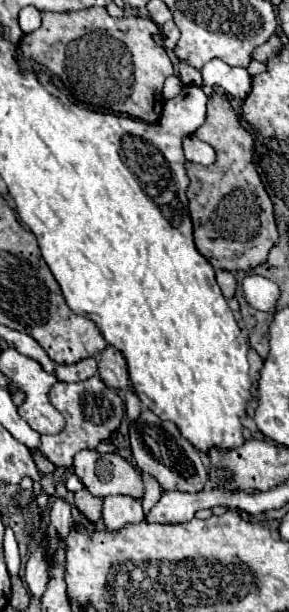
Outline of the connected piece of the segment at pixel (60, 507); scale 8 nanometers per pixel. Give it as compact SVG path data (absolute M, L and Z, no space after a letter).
M54 499L52 501L52 509L50 509L50 521L56 529L56 535L60 539L60 543L64 543L64 539L70 535L72 531L72 517L70 517L70 505L64 499Z

